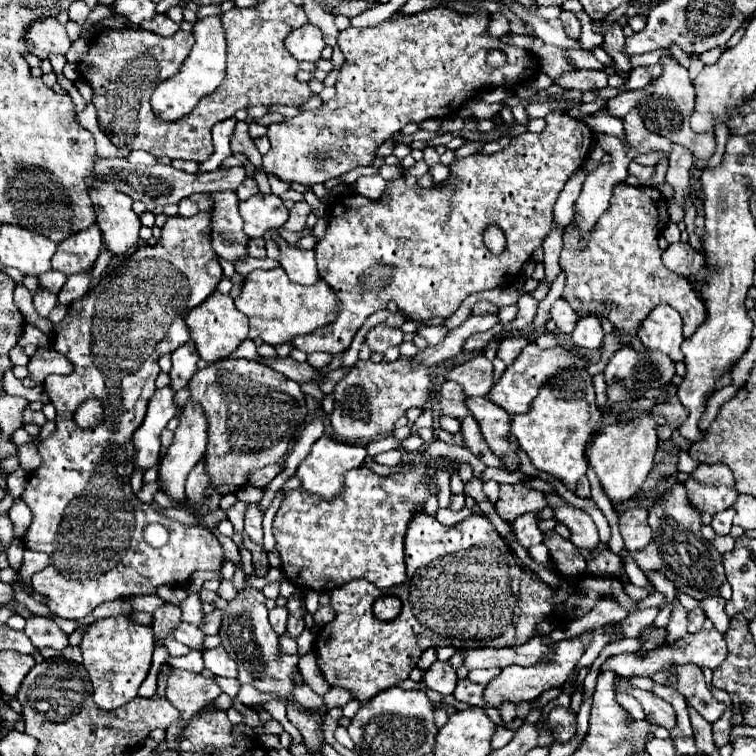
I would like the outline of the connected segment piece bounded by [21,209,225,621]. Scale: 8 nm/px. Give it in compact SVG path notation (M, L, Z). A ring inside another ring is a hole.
M201 211L193 217L167 217L159 245L139 249L117 269L101 279L81 301L69 307L69 315L55 325L55 349L63 353L73 365L73 375L49 375L43 383L49 401L57 409L57 431L49 439L39 443L43 463L29 475L27 487L21 499L33 511L33 521L23 537L25 549L43 551L51 557L51 563L37 575L31 585L37 593L47 597L47 607L65 619L77 621L91 613L101 601L131 599L141 595L155 595L161 585L185 585L199 569L219 571L225 555L217 537L203 527L185 527L175 521L165 521L151 505L141 503L131 491L129 477L133 473L133 431L143 423L147 403L155 393L155 379L159 375L157 359L165 353L173 353L177 347L189 341L189 327L185 315L201 305L219 285L223 269L219 257L211 247L213 211ZM89 397L97 397L105 407L105 421L91 429L81 429L73 421L75 409ZM149 523L165 523L169 529L169 543L161 549L153 549L143 539L143 529Z

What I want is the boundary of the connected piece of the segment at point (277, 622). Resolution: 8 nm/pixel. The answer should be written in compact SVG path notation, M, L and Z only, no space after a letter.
M273 607L273 609L269 611L269 623L273 625L273 629L275 629L279 635L285 633L285 629L287 629L287 617L289 617L287 607Z

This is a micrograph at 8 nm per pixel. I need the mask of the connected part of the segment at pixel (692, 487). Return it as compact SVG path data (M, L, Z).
M699 465L685 481L685 489L691 507L709 515L729 509L739 495L733 473L725 465Z

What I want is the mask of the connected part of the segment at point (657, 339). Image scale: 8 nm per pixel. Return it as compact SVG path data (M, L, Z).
M657 305L641 323L637 337L647 349L659 349L671 361L683 361L681 315L671 305Z

